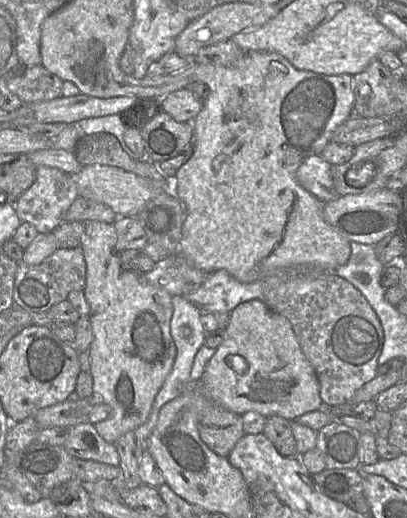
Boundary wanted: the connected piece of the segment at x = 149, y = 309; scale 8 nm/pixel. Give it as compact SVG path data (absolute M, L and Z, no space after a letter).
M88 221L84 225L81 248L86 262L84 294L90 306L93 331L89 347L93 393L97 403L106 403L111 407L109 417L94 424L94 428L107 443L114 444L122 435L134 431L147 420L155 397L173 367L176 347L170 334L172 295L143 282L140 275L122 267L119 253L115 250L117 234L113 224Z

